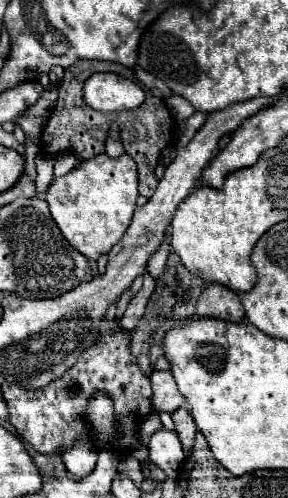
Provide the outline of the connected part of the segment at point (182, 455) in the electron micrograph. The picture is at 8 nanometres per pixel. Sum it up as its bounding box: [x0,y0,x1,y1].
[149,430,186,477]

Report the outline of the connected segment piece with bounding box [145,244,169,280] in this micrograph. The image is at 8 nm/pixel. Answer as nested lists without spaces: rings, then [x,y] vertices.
[[[169,244],[159,246],[159,250],[157,250],[149,260],[147,260],[147,268],[145,268],[145,272],[147,272],[147,274],[151,274],[155,280],[159,280],[161,272],[165,270],[167,256],[169,256]]]

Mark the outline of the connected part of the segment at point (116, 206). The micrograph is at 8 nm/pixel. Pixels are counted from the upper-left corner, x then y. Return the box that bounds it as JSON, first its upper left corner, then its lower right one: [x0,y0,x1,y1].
[45,154,137,260]

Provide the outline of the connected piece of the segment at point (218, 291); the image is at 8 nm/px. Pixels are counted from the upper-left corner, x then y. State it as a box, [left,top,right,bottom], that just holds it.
[197,284,245,322]

